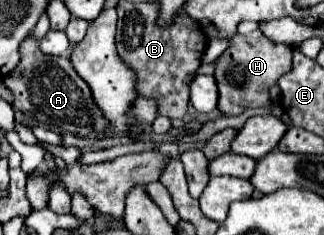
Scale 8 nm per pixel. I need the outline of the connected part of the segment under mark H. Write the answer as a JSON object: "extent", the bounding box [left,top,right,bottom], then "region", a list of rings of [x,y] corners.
{"extent":[214,29,292,115],"region":[[[258,29],[248,35],[234,33],[232,37],[226,37],[226,41],[230,47],[214,61],[214,79],[220,91],[218,109],[224,115],[240,115],[248,107],[268,105],[270,87],[274,87],[280,75],[292,67],[292,47],[268,41],[268,37],[264,37]]]}

